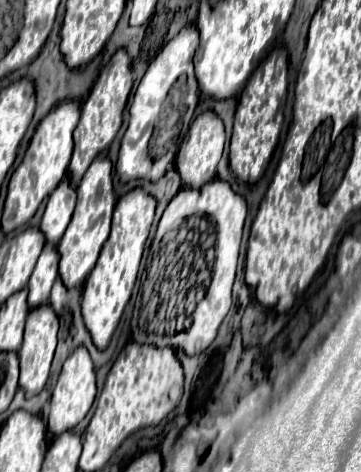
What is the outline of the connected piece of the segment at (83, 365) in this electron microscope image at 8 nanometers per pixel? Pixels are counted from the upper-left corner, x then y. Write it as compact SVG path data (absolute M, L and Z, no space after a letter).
M84 346L74 350L74 354L64 362L58 384L52 392L52 402L50 402L50 418L48 418L48 430L56 436L66 430L72 430L78 422L82 422L92 408L96 398L96 372L92 358Z

